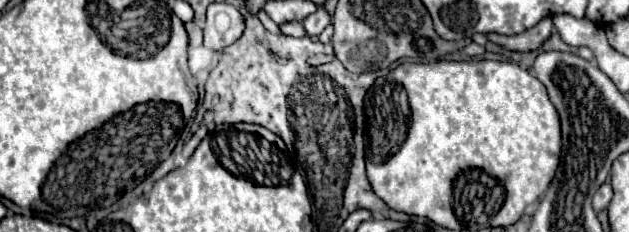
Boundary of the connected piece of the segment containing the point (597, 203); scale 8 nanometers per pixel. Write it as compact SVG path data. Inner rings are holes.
M605 182L605 184L597 190L597 194L593 196L593 208L595 208L595 212L601 212L603 208L607 208L609 202L611 202L611 196L613 196L611 184Z

